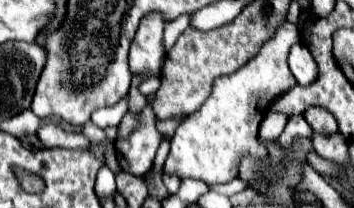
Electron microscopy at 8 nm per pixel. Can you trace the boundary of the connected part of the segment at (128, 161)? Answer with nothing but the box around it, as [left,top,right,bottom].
[116,96,166,176]

